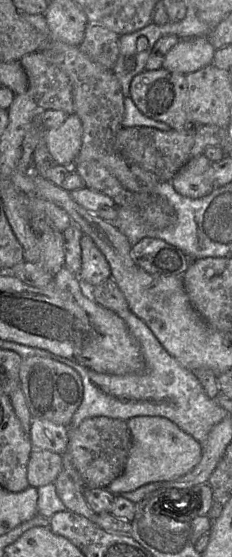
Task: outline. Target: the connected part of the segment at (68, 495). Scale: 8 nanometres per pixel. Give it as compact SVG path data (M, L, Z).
M62 469L54 482L57 494L64 503L66 510L72 511L96 523L96 514L88 505L85 498L85 488L82 484L77 484Z

